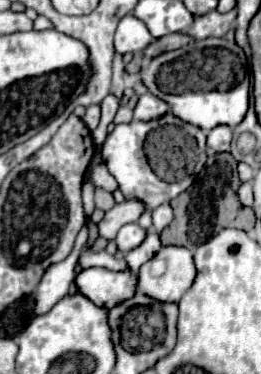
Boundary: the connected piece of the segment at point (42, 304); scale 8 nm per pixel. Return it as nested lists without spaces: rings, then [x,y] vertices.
[[[87,222],[83,224],[83,230],[79,230],[79,234],[77,234],[73,252],[63,262],[57,262],[55,266],[49,266],[45,270],[45,274],[39,282],[37,294],[35,294],[35,308],[33,308],[35,314],[45,314],[47,310],[51,310],[51,306],[55,306],[55,302],[59,302],[69,292],[69,286],[75,280],[73,268],[75,268],[79,252],[85,244],[87,244]]]

